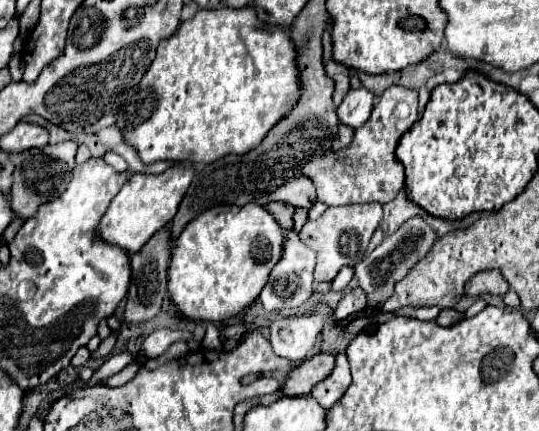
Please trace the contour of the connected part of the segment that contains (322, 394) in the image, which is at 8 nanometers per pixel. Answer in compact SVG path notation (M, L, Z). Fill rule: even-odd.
M339 353L335 371L325 381L315 385L311 395L319 401L319 405L323 405L325 409L331 409L343 397L343 393L349 389L349 385L351 385L349 361L347 361L345 353Z

